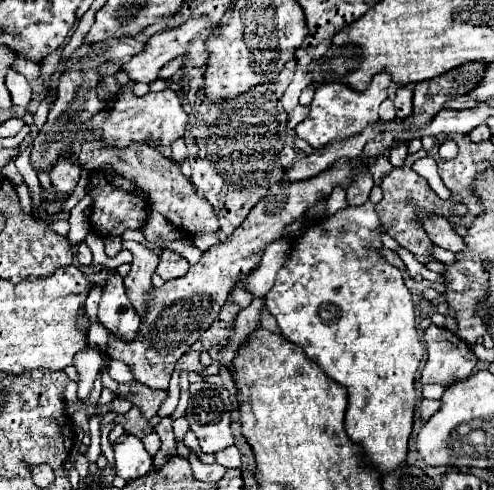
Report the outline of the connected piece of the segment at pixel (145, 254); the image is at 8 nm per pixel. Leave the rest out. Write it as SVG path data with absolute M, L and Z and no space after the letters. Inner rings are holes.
M124 242L122 246L134 254L132 270L124 278L124 286L132 308L138 316L142 316L148 312L148 292L152 290L152 274L158 266L158 254L138 242Z

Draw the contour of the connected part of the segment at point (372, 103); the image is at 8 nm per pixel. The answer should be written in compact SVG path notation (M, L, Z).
M378 74L368 90L356 92L344 84L324 84L316 90L310 114L306 116L304 122L296 126L298 138L306 140L312 148L322 148L324 144L332 140L346 140L350 136L360 134L368 124L378 122L378 106L386 100L386 88L390 86L390 78L386 74Z

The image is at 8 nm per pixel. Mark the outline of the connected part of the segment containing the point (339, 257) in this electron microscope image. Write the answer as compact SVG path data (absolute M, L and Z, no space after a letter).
M366 202L364 206L356 206L356 208L344 208L344 210L338 210L334 216L328 216L324 218L320 224L308 228L304 232L304 236L294 244L294 248L290 250L290 258L288 262L284 264L284 268L278 272L276 276L276 284L274 288L268 292L266 296L266 308L268 312L276 318L282 334L292 340L294 344L302 344L302 350L306 352L306 356L310 360L314 360L316 364L322 366L322 370L334 378L338 384L342 384L346 390L348 390L348 408L346 408L346 418L344 418L344 426L346 426L346 434L352 442L360 444L362 446L362 452L364 452L364 462L368 462L370 466L374 466L380 474L392 474L396 472L402 464L406 464L406 454L408 454L408 440L410 440L410 434L412 434L412 422L414 422L414 408L416 408L416 402L418 402L418 396L416 396L416 372L418 372L418 366L420 366L420 360L424 356L424 344L420 340L420 334L416 330L416 314L414 314L414 302L412 302L412 296L410 296L410 290L406 288L404 280L402 280L402 272L394 266L390 266L380 250L382 250L382 240L380 240L380 234L378 234L378 226L380 226L380 220L378 220L378 214L374 212L374 204L372 202Z

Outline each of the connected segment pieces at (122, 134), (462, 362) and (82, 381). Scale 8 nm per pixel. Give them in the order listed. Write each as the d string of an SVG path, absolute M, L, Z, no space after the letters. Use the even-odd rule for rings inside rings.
M166 88L164 92L148 92L146 96L134 96L132 92L124 92L114 102L114 108L106 112L104 126L100 130L104 142L126 148L130 142L160 142L162 146L170 146L174 140L178 140L184 134L188 116L182 110L180 98L174 90Z
M430 324L424 330L424 342L428 360L420 376L422 384L450 386L452 382L464 380L472 374L478 358L472 354L472 348L454 332Z
M84 350L76 356L76 370L78 370L78 392L76 396L80 400L84 400L90 390L93 388L94 380L96 380L96 374L100 372L100 366L102 366L104 358L100 356L100 352L96 350Z

